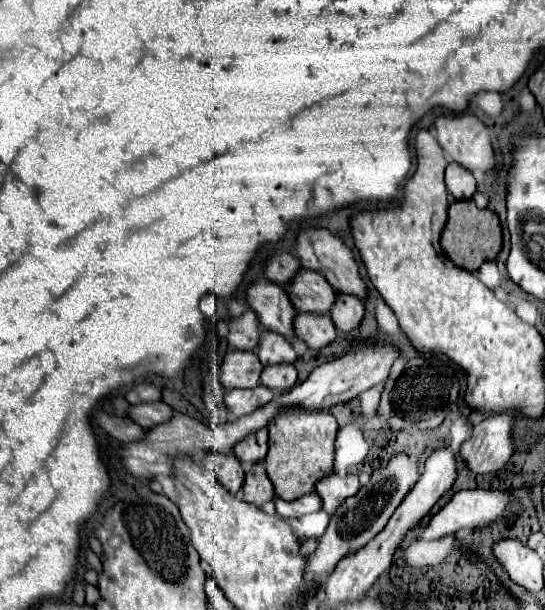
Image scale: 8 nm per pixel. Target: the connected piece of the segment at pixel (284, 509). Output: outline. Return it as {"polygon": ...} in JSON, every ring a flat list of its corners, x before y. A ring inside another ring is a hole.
{"polygon":[[310,492,306,496,300,496,298,500,292,500,292,502,286,502,286,500,278,498,278,496,274,496,274,504,276,504,276,514,278,516,298,518,298,516,316,512,322,502,320,502,320,496,316,492]]}

